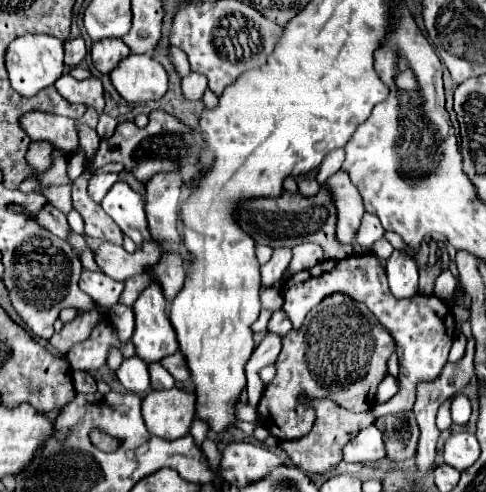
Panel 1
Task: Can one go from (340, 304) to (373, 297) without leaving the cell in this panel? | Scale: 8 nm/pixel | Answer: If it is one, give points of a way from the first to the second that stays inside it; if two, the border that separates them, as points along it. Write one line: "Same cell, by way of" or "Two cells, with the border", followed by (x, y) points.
Two cells, with the border (308, 313), (328, 295), (332, 293), (345, 293), (352, 297), (352, 299), (365, 303), (368, 309), (376, 316), (380, 325), (385, 327), (390, 333)

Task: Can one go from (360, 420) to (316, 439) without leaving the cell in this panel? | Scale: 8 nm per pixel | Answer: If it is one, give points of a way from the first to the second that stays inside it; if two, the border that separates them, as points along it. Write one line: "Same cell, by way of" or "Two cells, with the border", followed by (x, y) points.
Same cell, by way of (338, 430)

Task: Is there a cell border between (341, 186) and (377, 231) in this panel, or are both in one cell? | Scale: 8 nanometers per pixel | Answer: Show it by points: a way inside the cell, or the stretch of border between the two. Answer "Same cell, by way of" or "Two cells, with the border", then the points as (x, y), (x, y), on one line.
Two cells, with the border (353, 244), (353, 238), (355, 234), (358, 232), (358, 229), (360, 228), (362, 217), (367, 212)

